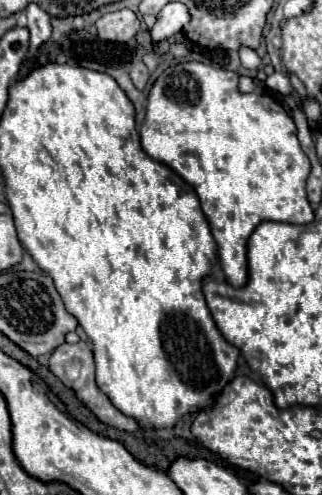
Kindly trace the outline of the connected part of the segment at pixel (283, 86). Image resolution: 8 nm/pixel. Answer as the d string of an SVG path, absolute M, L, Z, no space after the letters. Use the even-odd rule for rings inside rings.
M273 72L271 76L267 76L265 84L267 84L267 88L277 90L277 92L281 92L281 94L285 94L285 96L289 96L289 94L291 94L289 78L287 78L287 76L283 76L283 74L279 74L279 72Z

